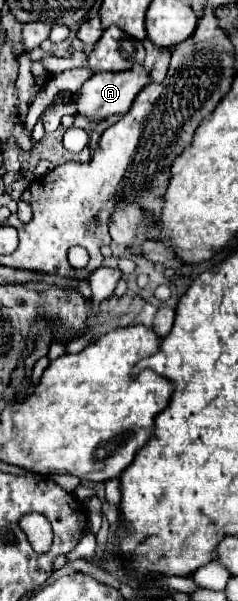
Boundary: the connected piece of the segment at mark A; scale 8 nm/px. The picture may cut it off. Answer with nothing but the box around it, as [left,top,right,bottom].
[74,64,150,118]

